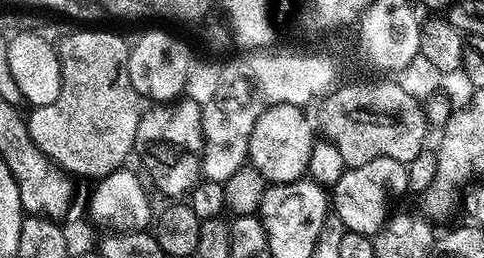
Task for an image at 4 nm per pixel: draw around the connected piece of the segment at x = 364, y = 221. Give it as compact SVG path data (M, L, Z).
M373 159L370 163L361 163L361 167L346 169L330 190L329 201L348 233L374 238L389 220L391 197L407 192L407 166L397 159Z

